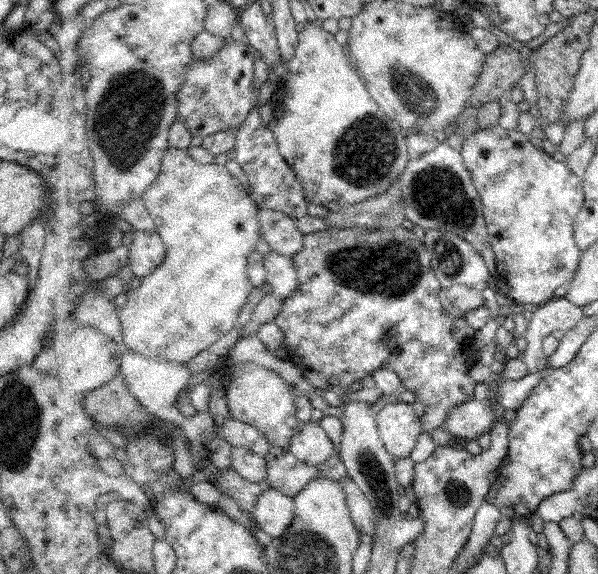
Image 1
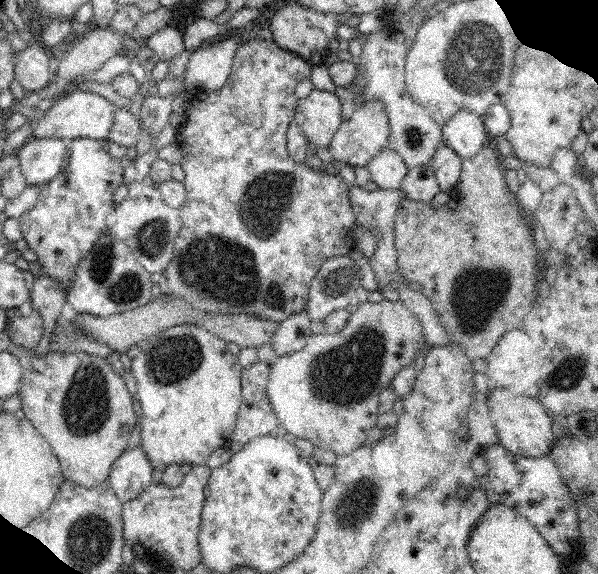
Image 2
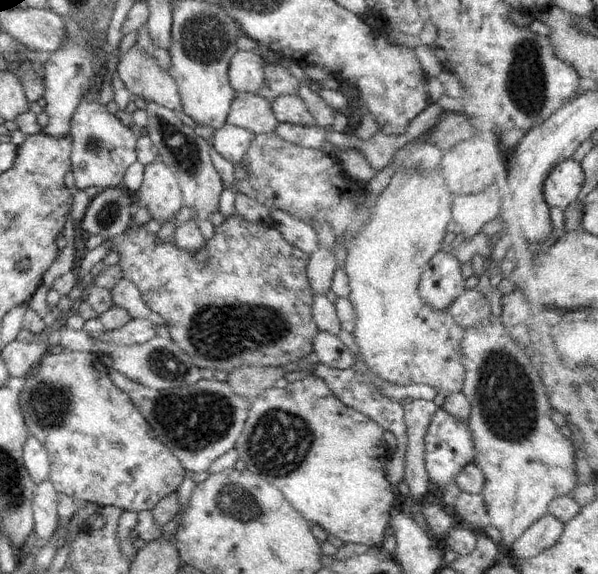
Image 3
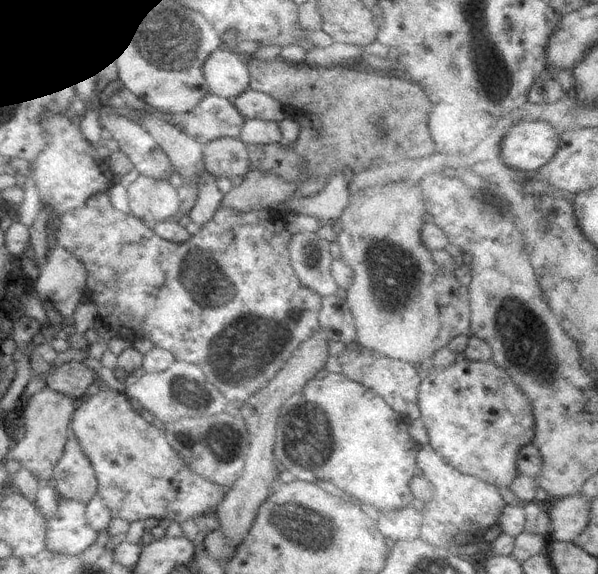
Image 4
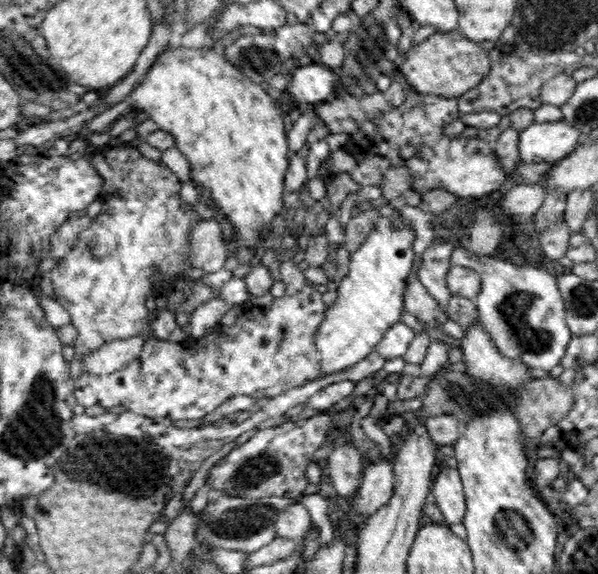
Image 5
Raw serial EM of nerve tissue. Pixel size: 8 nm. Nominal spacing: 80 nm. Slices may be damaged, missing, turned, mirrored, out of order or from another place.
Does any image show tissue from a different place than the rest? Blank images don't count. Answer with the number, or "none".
5

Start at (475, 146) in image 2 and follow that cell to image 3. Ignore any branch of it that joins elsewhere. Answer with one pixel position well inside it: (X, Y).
(244, 71)

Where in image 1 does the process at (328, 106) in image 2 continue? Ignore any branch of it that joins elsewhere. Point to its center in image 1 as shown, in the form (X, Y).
(401, 428)

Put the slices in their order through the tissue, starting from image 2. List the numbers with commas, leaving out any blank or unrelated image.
2, 4, 1, 3

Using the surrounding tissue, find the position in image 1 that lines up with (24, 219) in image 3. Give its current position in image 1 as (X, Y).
(543, 441)

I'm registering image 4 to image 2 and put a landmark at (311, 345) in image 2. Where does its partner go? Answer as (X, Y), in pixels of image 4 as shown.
(356, 301)

